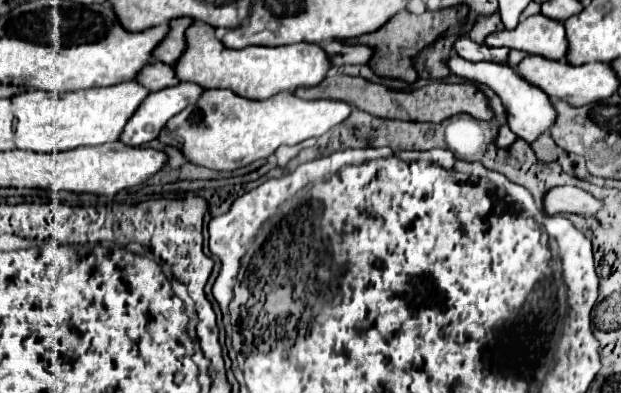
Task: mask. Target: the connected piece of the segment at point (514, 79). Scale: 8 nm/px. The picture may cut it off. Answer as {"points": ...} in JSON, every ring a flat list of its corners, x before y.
{"points":[[452,54,450,60,448,60,450,72,454,72,454,74,458,74,462,78,468,78,472,82,490,86,502,98,502,102,506,106,506,112,508,112,508,126,510,126,510,130,518,138,522,138,526,142,534,142,542,134,550,134,552,132,552,126,556,124,556,108,554,108,550,96,544,90,536,88,534,84,526,82,510,66,506,66,506,68,494,68,494,72,492,72,488,64,494,64,494,62,470,62,470,60,460,58,458,54]]}

